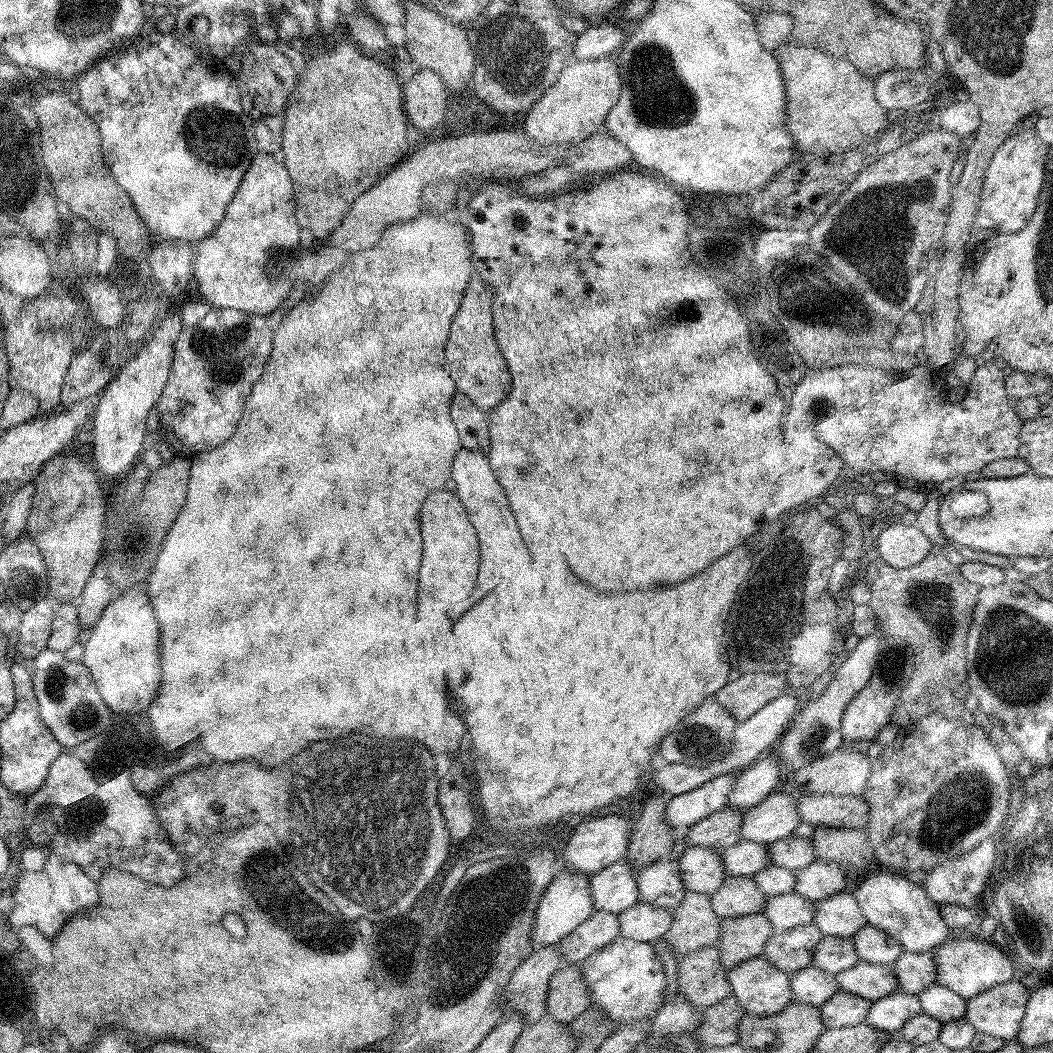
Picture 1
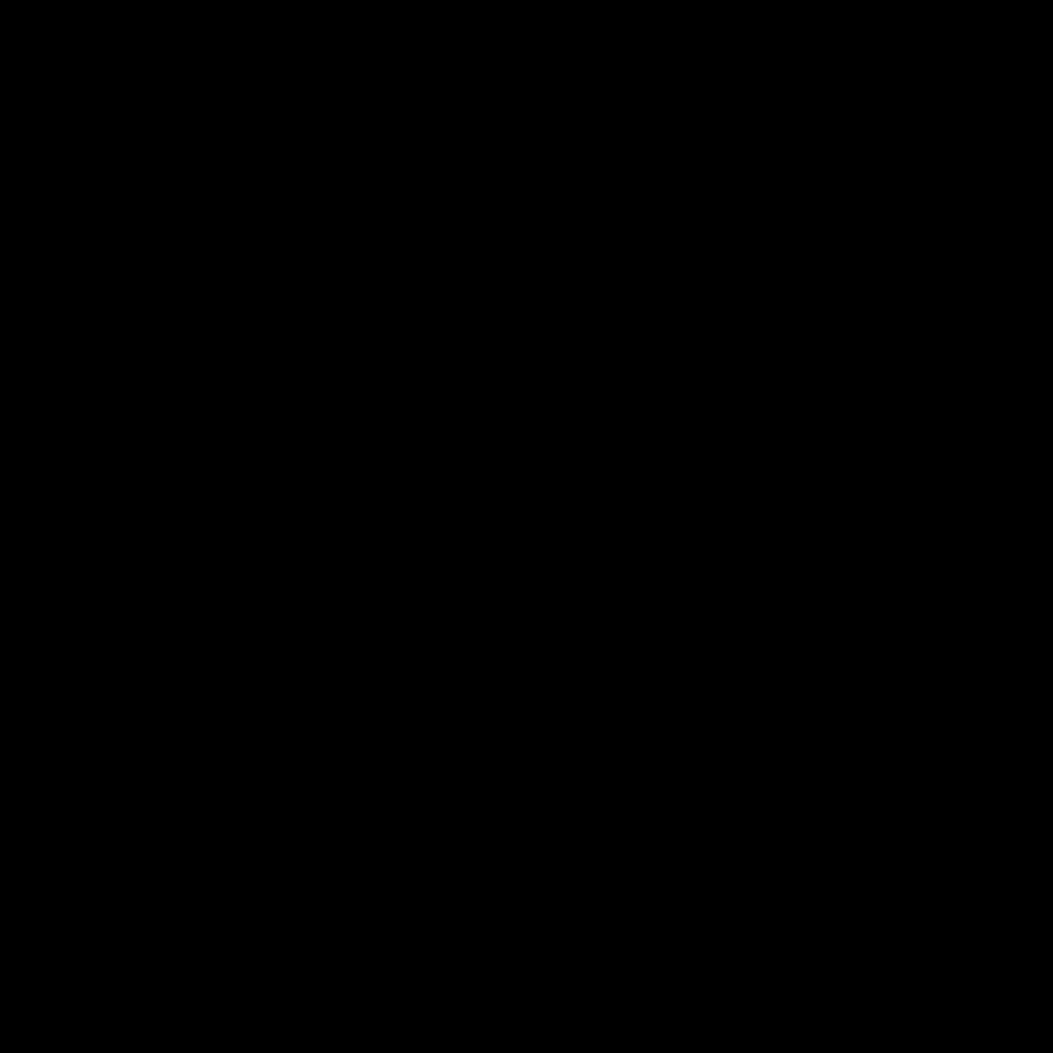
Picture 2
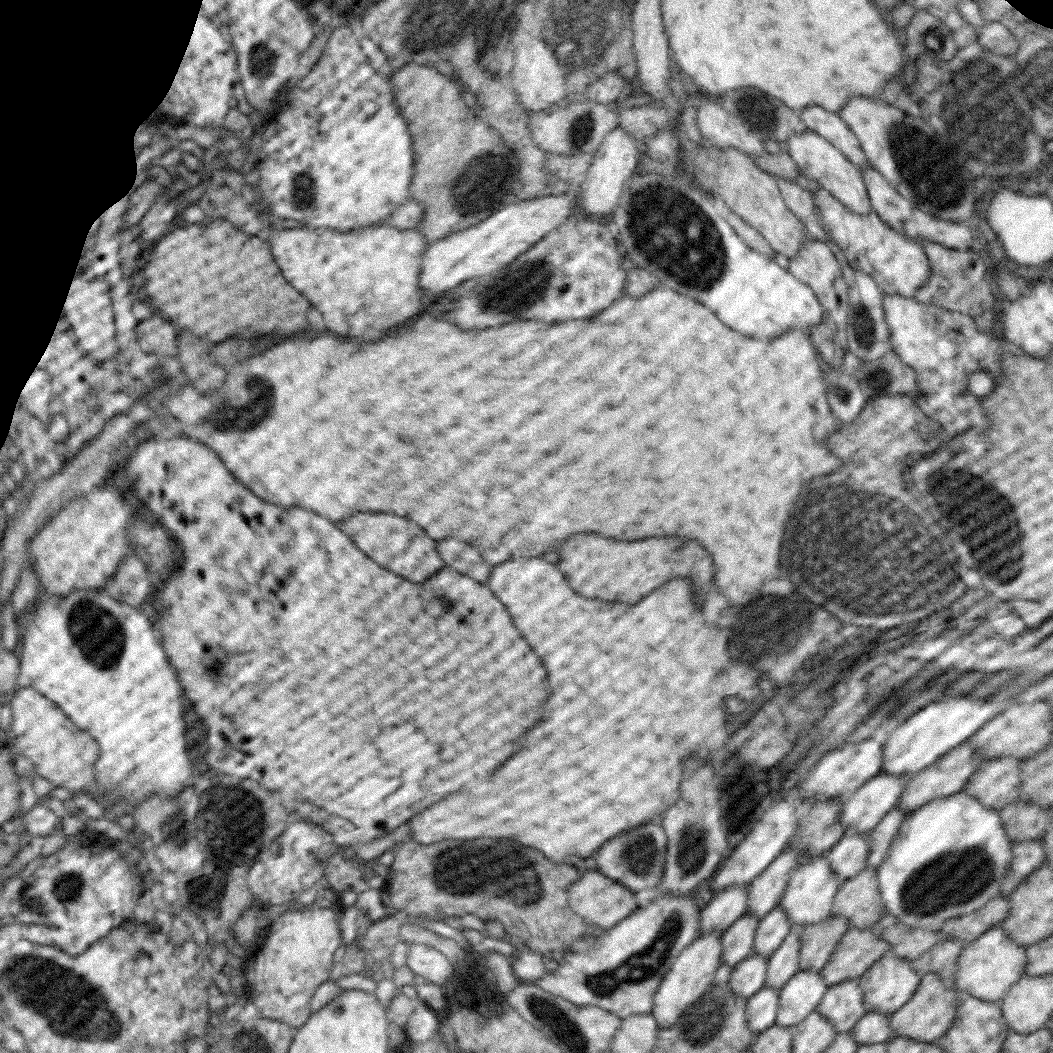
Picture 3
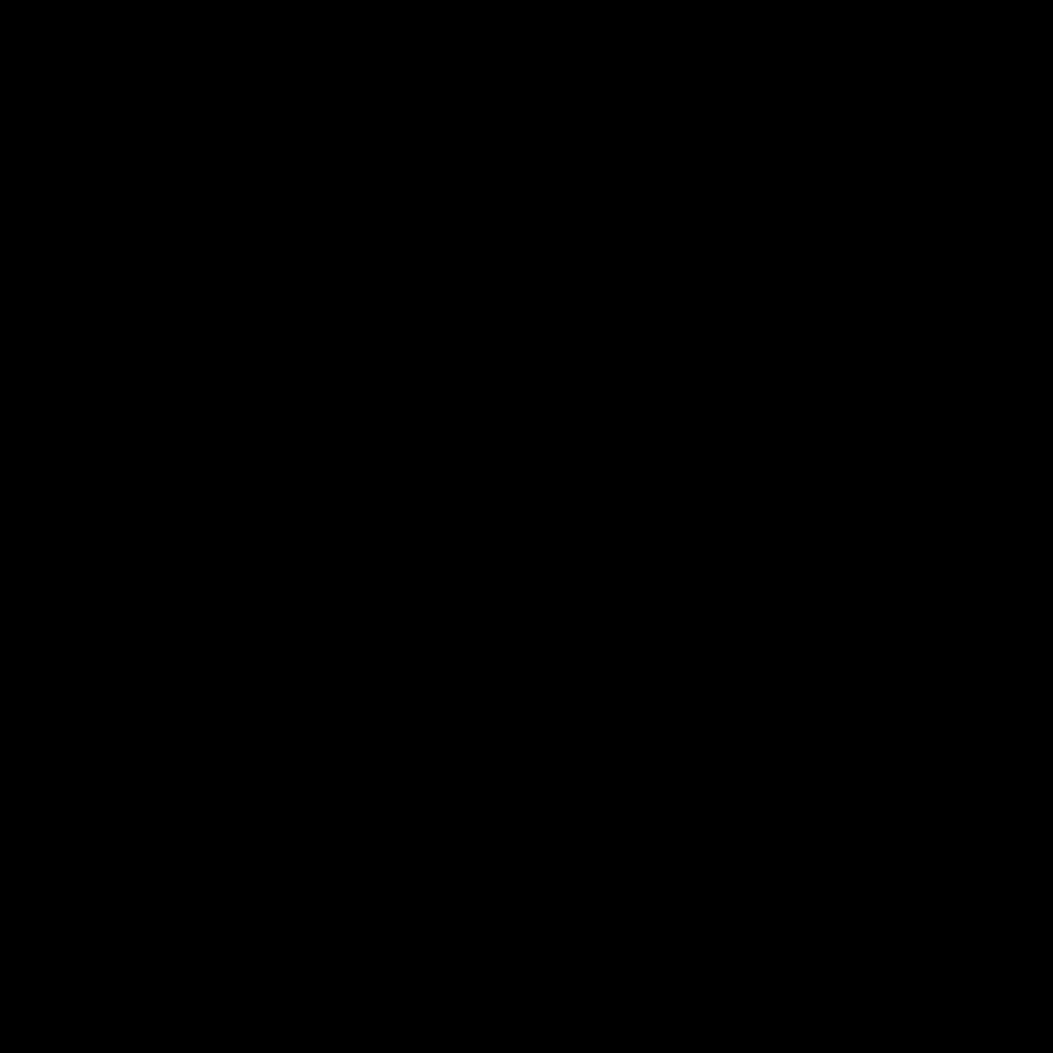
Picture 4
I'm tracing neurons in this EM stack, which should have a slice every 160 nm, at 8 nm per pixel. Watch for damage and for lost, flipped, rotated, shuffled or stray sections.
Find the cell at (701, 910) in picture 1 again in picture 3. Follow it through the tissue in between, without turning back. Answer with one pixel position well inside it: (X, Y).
(857, 899)

